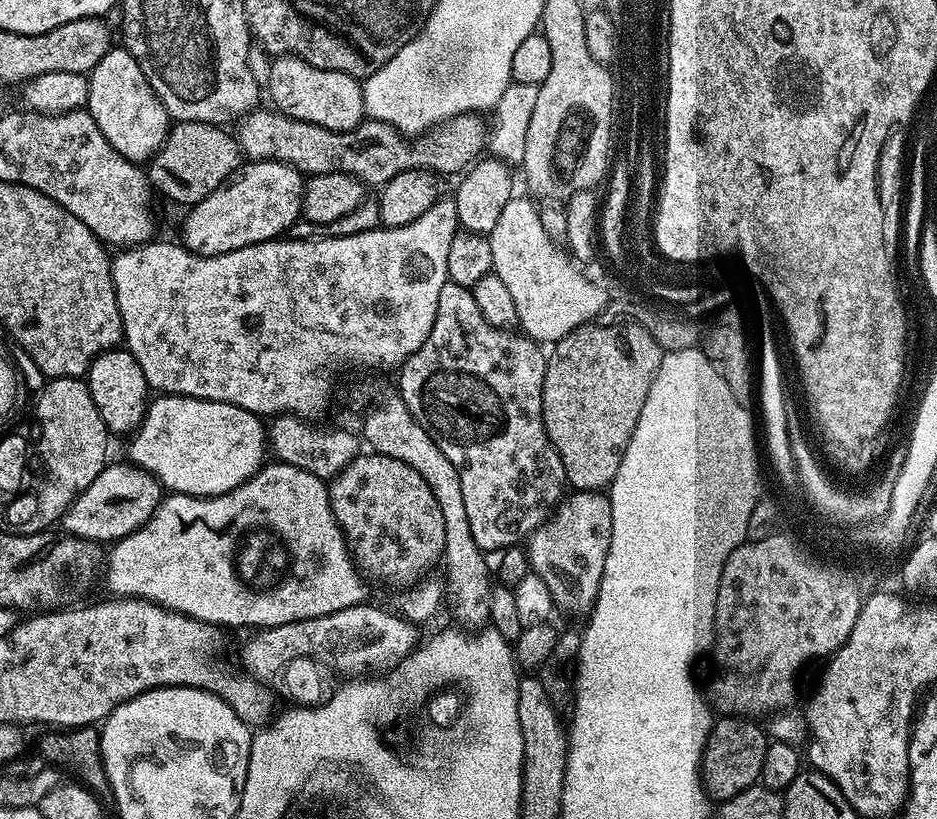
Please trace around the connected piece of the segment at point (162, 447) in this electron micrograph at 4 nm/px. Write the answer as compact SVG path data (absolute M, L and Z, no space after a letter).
M160 394L149 403L144 420L131 437L131 463L152 473L169 493L185 496L221 496L246 482L266 463L266 424L250 410L226 402L199 400L193 396Z

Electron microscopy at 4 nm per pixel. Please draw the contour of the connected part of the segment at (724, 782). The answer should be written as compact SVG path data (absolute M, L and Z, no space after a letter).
M720 718L713 723L704 744L704 755L700 758L700 778L713 801L734 798L759 781L762 758L766 758L770 740L756 724L759 723L748 718Z

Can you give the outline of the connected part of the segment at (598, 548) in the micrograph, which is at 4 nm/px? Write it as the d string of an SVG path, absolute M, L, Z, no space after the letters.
M573 491L556 505L551 516L532 531L526 540L528 567L542 579L550 592L555 607L561 612L591 613L596 606L598 590L604 577L604 563L612 537L612 502L603 491Z

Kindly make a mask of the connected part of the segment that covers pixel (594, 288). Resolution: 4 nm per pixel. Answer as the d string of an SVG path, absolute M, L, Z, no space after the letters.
M513 198L506 202L488 236L492 271L510 290L519 327L524 327L523 335L552 346L575 328L595 321L608 296L598 285L588 284L571 259L552 248L542 230L537 207L528 200Z

